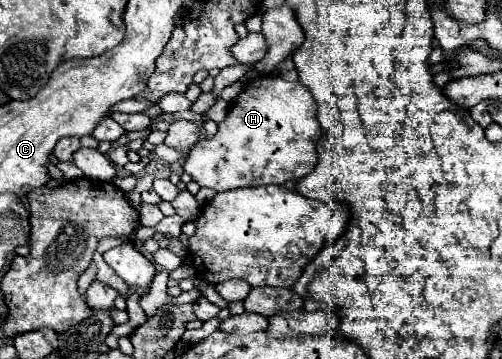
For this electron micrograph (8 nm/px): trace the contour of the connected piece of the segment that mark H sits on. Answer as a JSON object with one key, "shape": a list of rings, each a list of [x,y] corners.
{"shape":[[[277,74],[257,76],[245,84],[227,112],[227,118],[219,124],[217,134],[211,140],[197,142],[187,154],[183,170],[193,176],[201,186],[209,186],[217,192],[261,186],[261,184],[285,184],[287,180],[301,180],[317,166],[317,142],[321,138],[321,126],[317,120],[317,102],[301,82],[287,82]]]}

